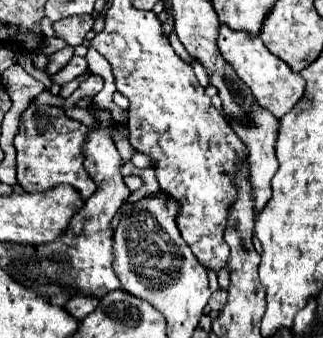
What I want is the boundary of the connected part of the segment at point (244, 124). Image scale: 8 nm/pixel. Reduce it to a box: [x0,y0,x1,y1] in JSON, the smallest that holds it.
[227,99,281,211]

